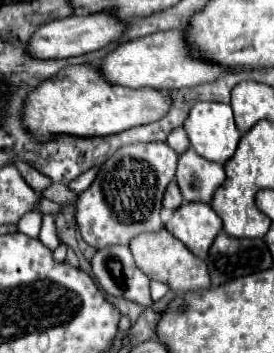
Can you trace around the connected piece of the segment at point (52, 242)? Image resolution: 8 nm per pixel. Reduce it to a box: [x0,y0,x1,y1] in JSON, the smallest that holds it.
[39,214,59,251]

